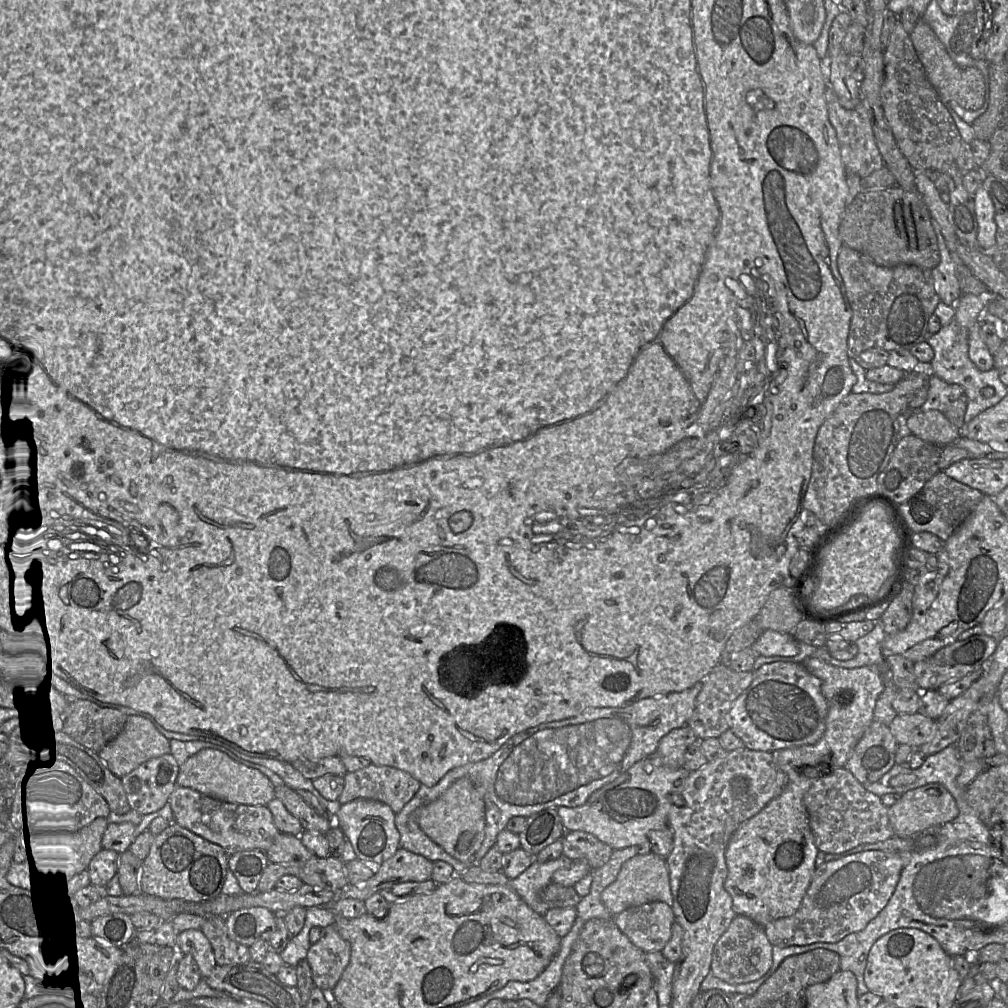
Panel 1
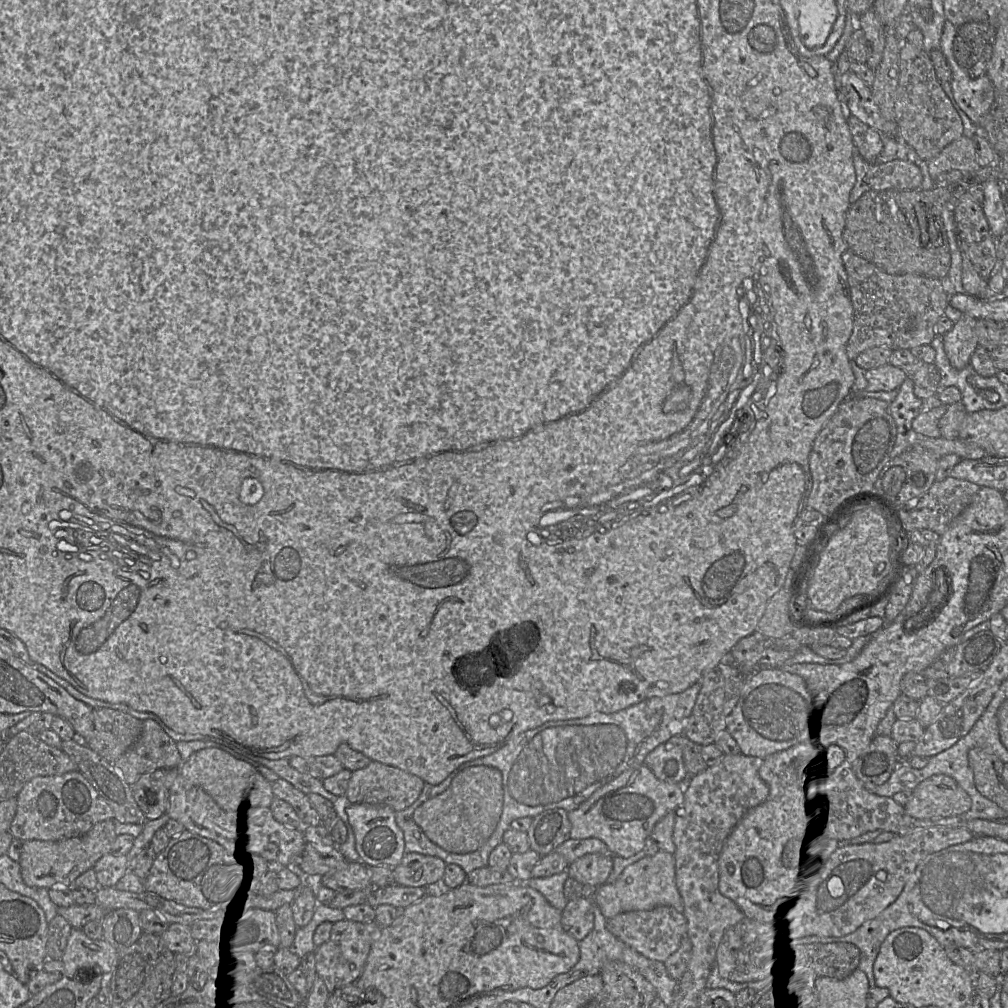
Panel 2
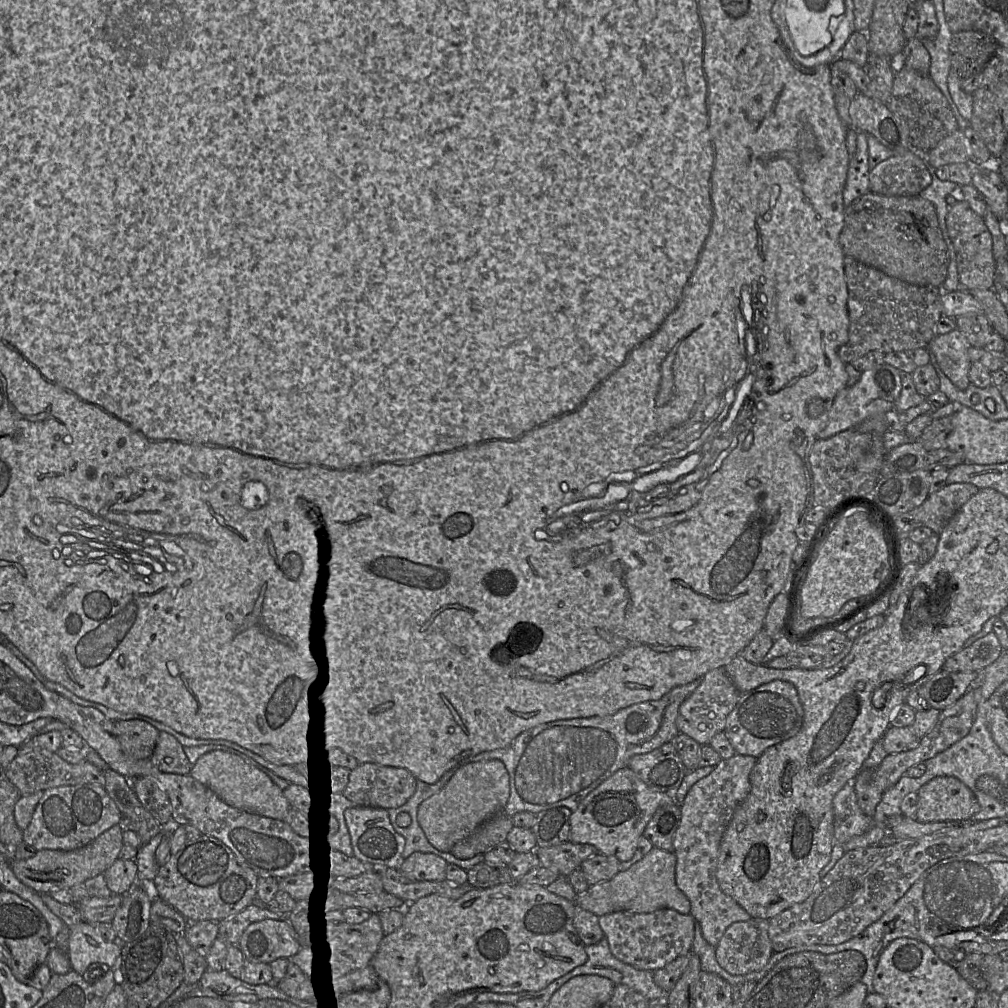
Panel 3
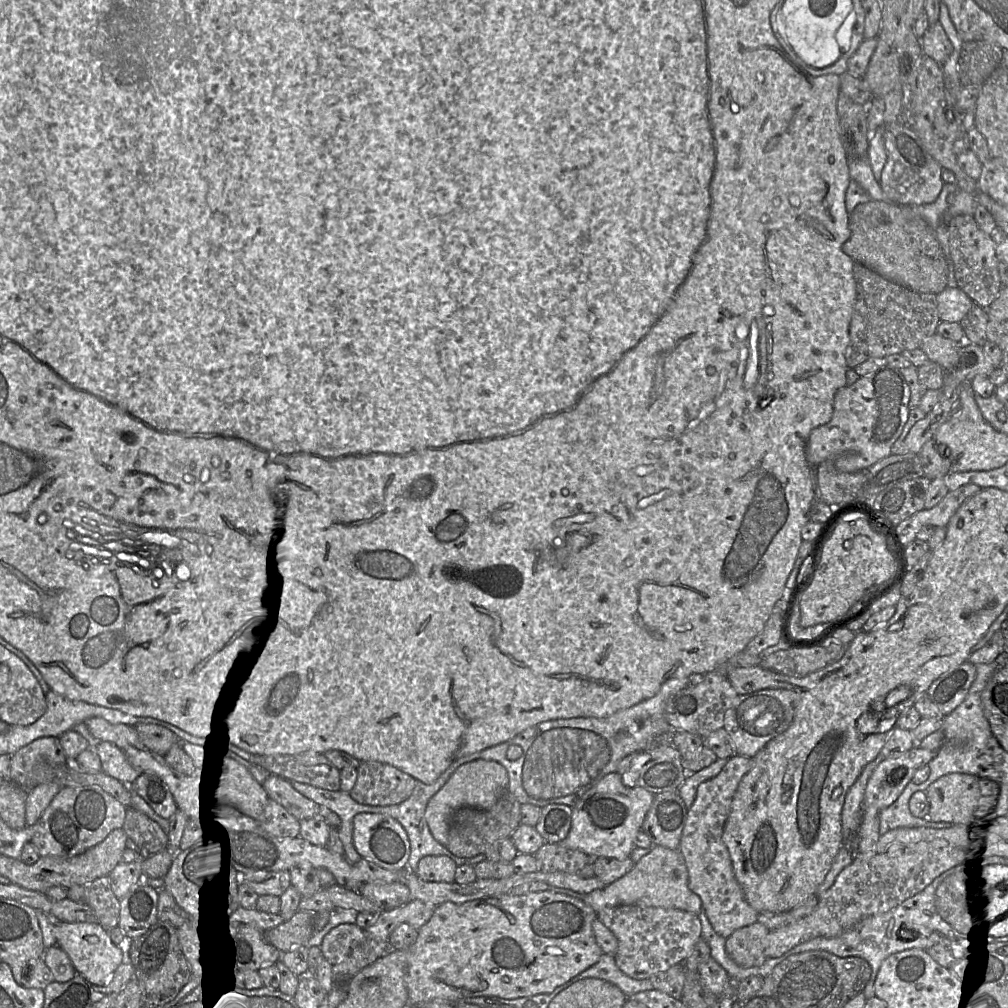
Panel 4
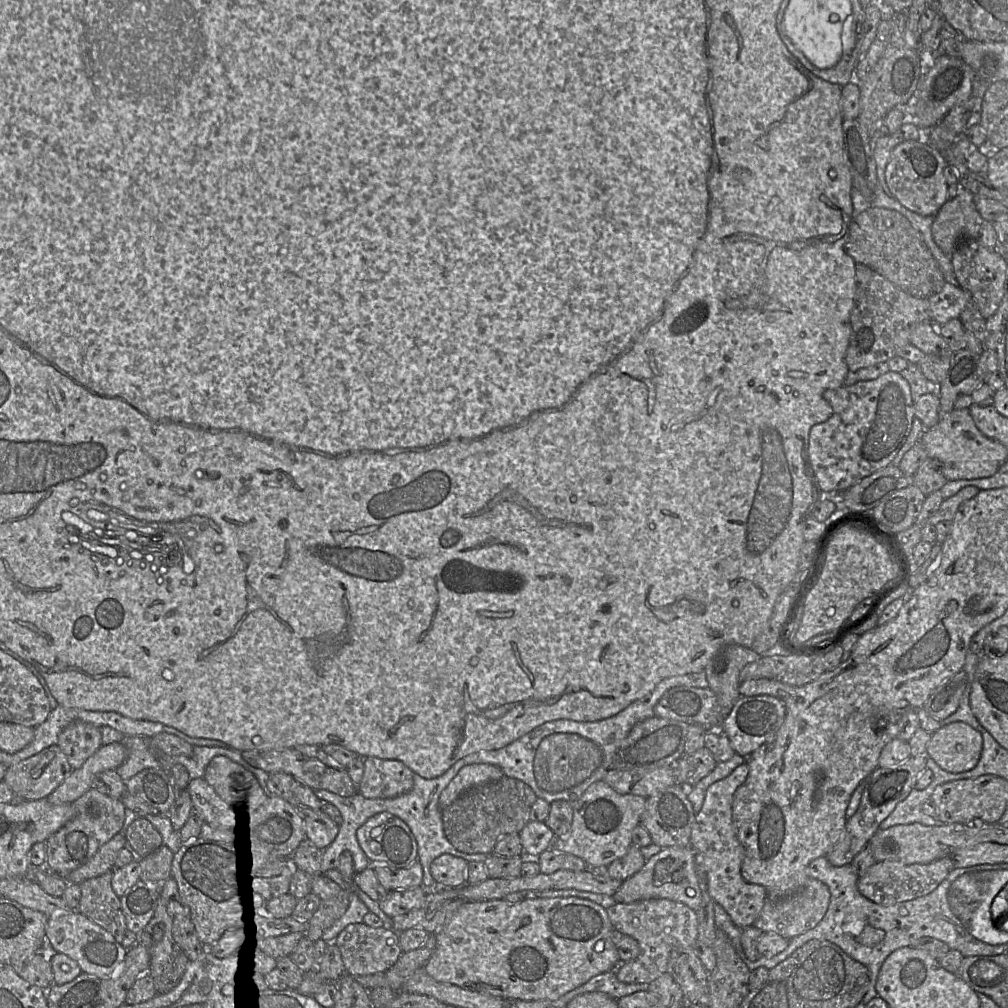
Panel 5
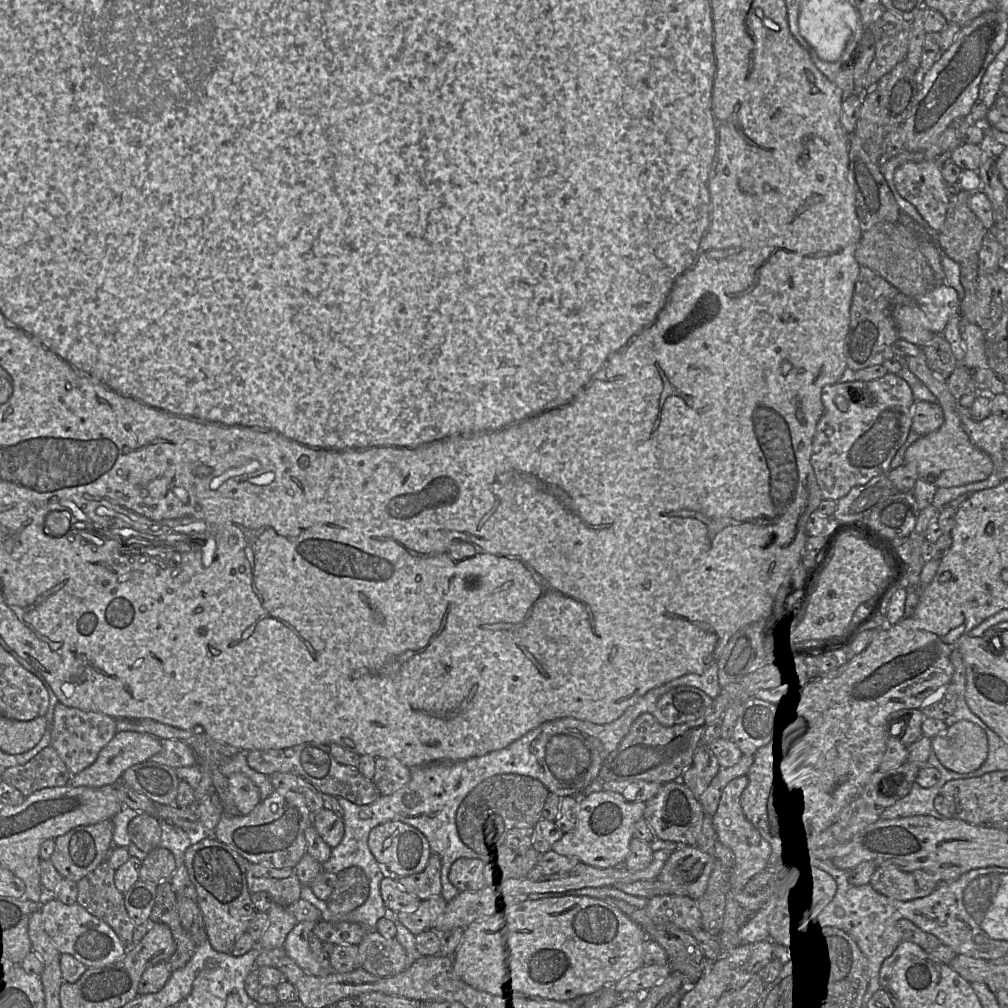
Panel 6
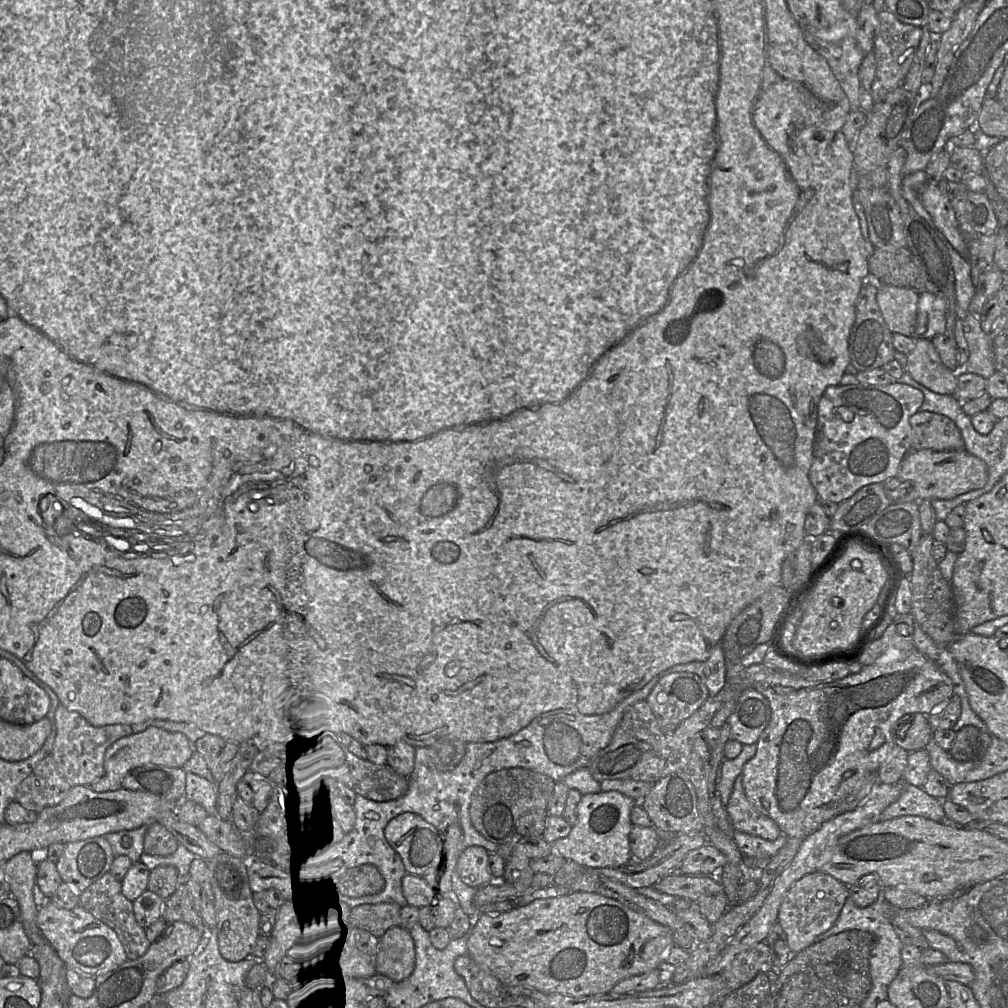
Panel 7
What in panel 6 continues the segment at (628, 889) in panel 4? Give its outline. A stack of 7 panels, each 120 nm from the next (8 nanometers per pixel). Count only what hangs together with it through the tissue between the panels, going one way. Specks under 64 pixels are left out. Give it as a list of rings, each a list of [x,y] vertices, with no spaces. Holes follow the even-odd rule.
[[[679,845],[672,851],[657,879],[670,885],[670,894],[688,896],[697,901],[705,892],[714,868],[711,855],[694,845]]]

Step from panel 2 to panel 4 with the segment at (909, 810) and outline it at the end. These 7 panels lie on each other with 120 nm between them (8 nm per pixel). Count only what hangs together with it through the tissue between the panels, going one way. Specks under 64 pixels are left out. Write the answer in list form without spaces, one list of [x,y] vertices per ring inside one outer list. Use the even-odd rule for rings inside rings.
[[[951,773],[940,777],[925,791],[929,802],[927,818],[934,822],[952,824],[981,824],[991,816],[995,808],[995,794],[981,779],[964,774]]]

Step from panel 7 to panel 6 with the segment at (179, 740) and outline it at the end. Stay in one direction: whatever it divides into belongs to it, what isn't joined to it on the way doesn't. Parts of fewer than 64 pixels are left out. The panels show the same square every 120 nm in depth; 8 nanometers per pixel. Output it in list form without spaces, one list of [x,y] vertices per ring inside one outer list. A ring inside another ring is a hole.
[[[118,732],[113,739],[102,748],[95,762],[84,771],[72,778],[73,787],[100,788],[115,786],[121,782],[123,773],[130,767],[150,760],[161,751],[160,739],[136,732]]]

